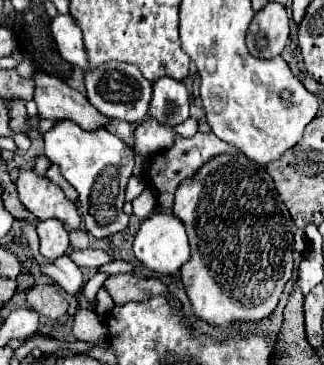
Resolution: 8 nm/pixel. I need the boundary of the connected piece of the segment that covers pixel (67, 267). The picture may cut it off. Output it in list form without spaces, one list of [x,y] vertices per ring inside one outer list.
[[[60,257],[56,263],[48,263],[48,267],[40,267],[40,271],[48,277],[52,277],[66,293],[70,293],[76,299],[78,309],[96,309],[96,301],[88,301],[82,293],[84,289],[84,277],[82,269],[70,261],[70,257]]]

